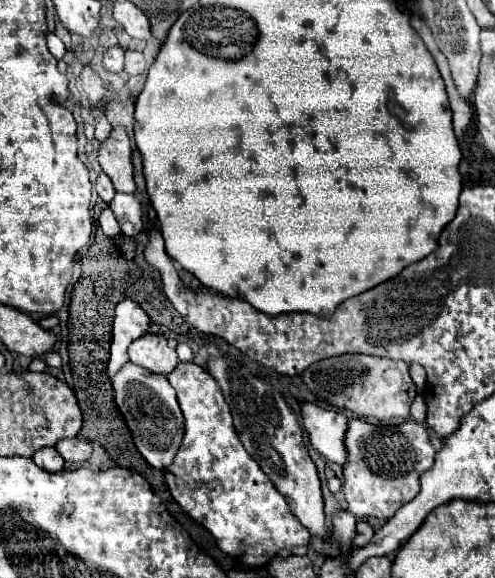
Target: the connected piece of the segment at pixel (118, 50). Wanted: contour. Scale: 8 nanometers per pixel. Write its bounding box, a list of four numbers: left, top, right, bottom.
[103,45,125,73]

